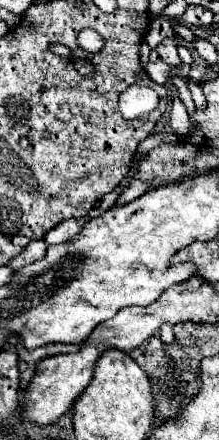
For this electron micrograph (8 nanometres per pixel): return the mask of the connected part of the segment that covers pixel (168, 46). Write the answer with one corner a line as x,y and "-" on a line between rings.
165,38
155,50
159,52
159,58
161,58
165,64
175,66
175,68
181,66
181,60
179,60
179,56
177,56
177,46
175,46
175,40
173,40
173,38

